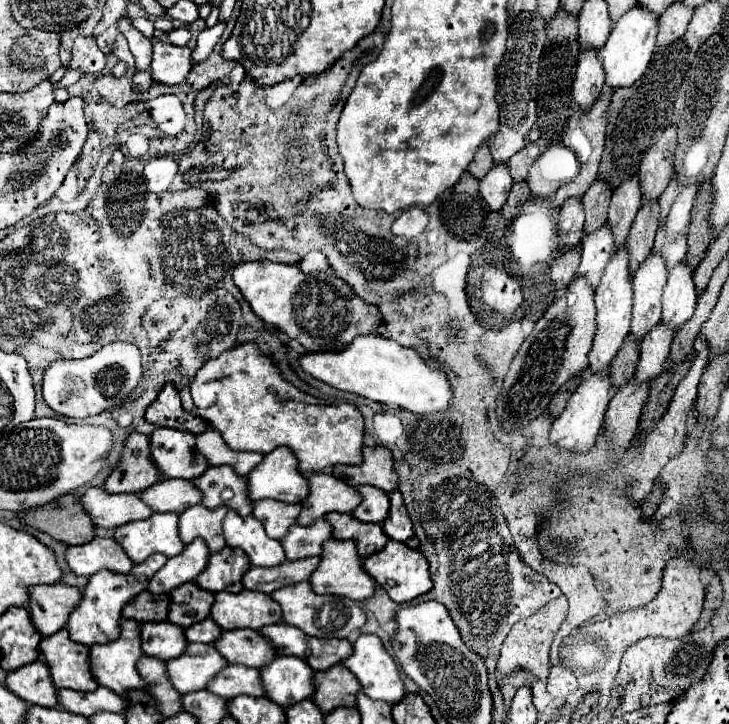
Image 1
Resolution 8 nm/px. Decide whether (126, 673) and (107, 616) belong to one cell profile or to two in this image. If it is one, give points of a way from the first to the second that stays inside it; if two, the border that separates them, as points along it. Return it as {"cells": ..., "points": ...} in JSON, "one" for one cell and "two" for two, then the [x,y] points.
{"cells":"two","points":[[89,647],[93,646],[94,644],[107,644],[109,641],[117,640],[117,637],[119,637],[120,633],[119,621],[121,617]]}

